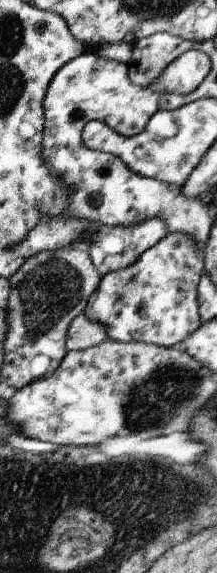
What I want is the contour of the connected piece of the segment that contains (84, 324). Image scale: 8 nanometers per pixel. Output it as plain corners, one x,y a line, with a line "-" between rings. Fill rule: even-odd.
84,314
70,324
66,348
69,351
85,350
109,338
106,326
88,319

